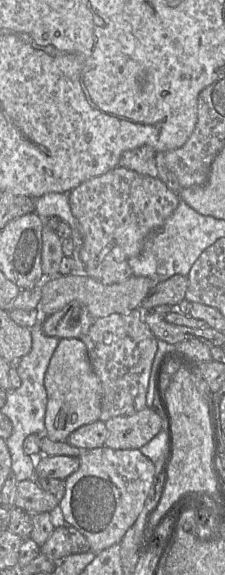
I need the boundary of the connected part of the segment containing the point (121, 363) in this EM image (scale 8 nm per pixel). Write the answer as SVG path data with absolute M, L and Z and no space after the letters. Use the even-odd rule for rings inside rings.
M139 307L129 314L113 313L106 317L95 319L87 334L81 340L86 345L90 363L102 386L99 420L106 422L110 418L133 415L146 408L146 396L152 364L158 350L158 339L146 325L142 308Z

